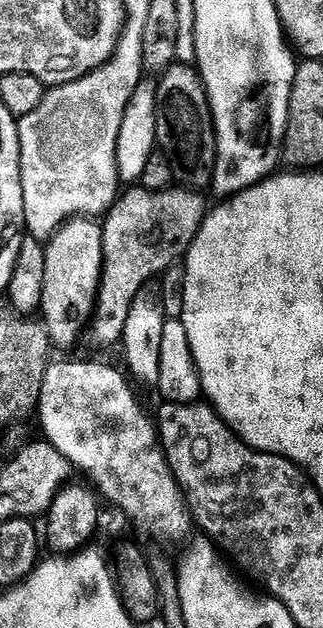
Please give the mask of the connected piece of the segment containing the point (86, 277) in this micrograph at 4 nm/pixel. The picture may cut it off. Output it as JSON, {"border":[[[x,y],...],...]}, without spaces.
{"border":[[[73,217],[61,224],[47,240],[44,256],[46,277],[39,305],[39,310],[44,311],[42,322],[53,344],[68,345],[95,310],[100,273],[104,269],[104,228],[95,218]]]}

